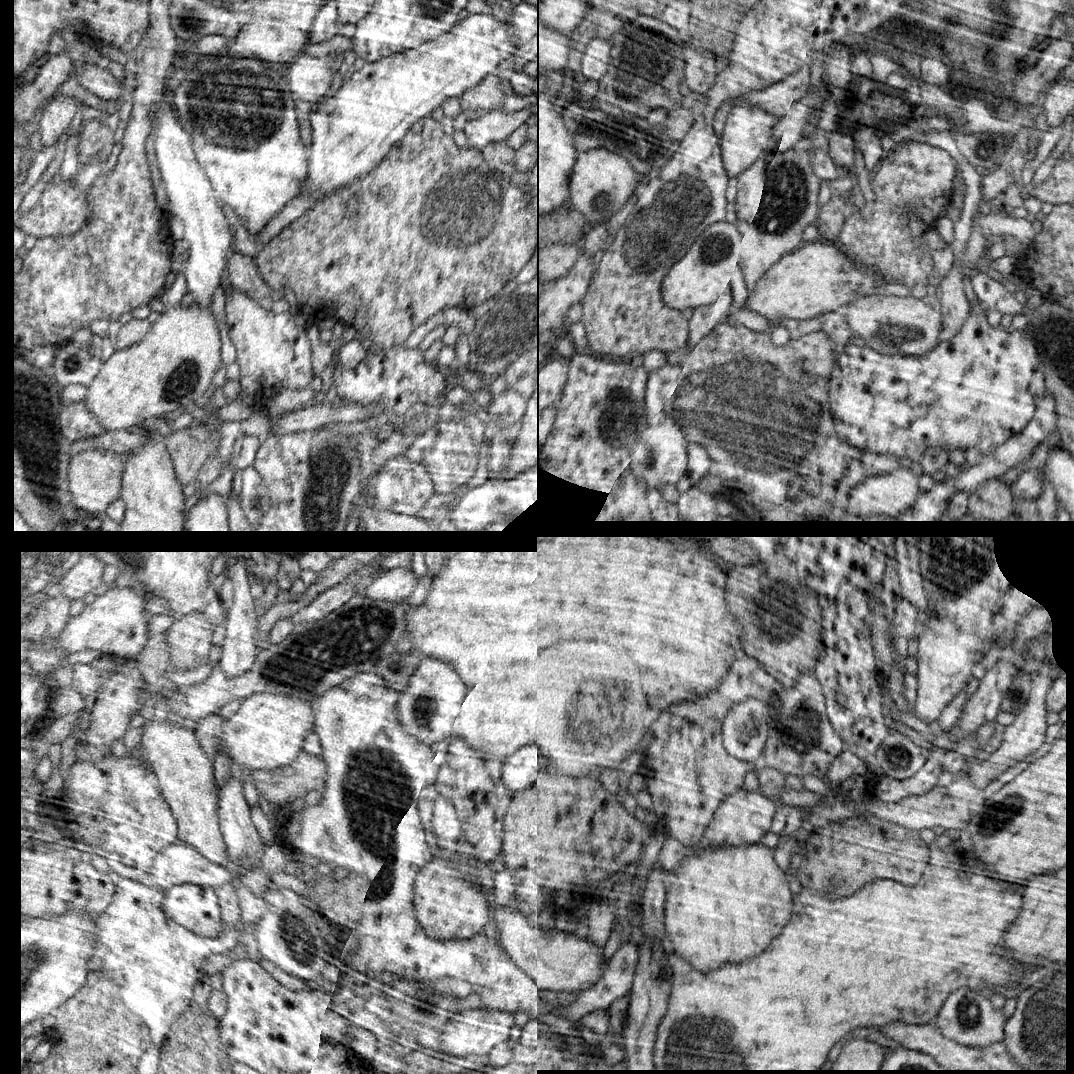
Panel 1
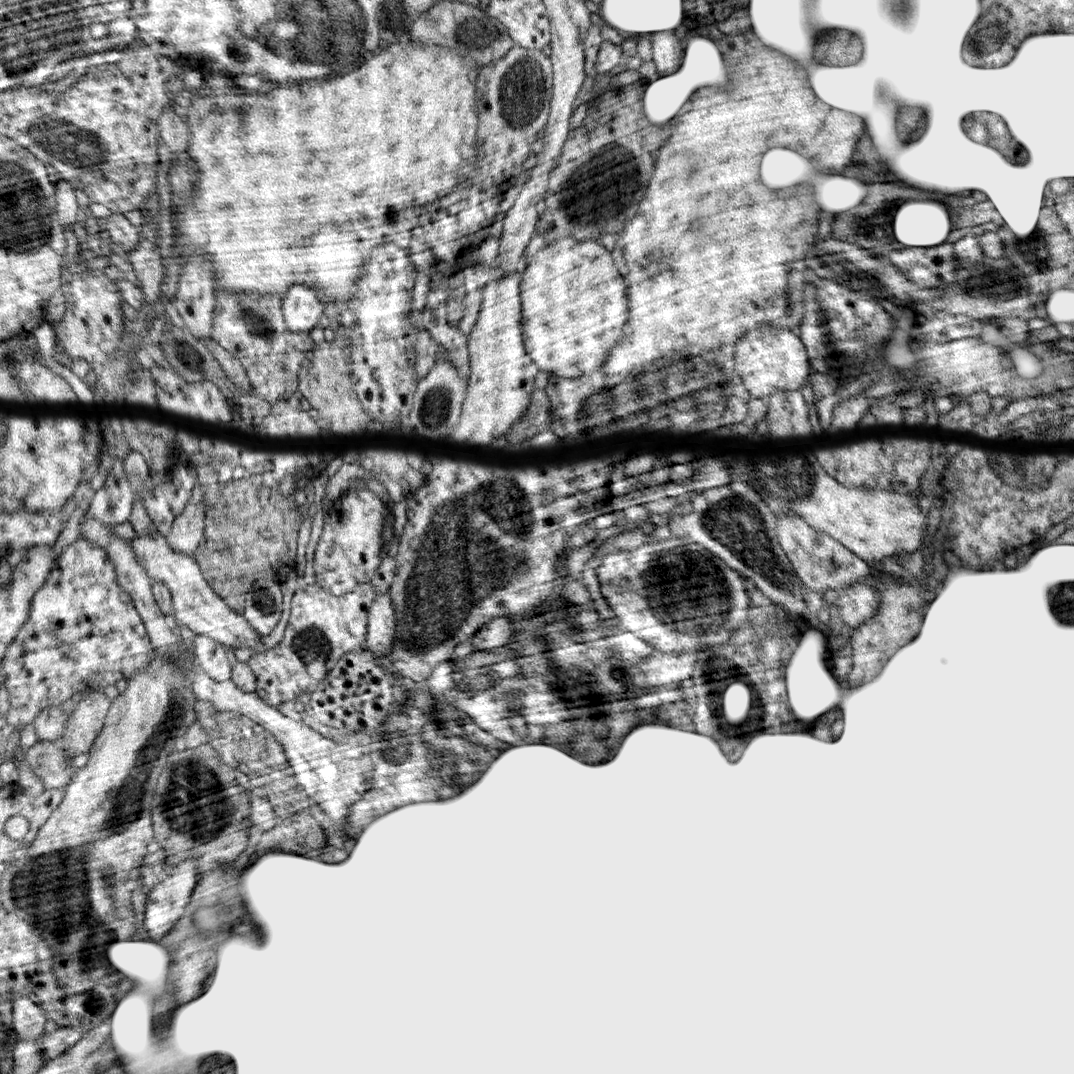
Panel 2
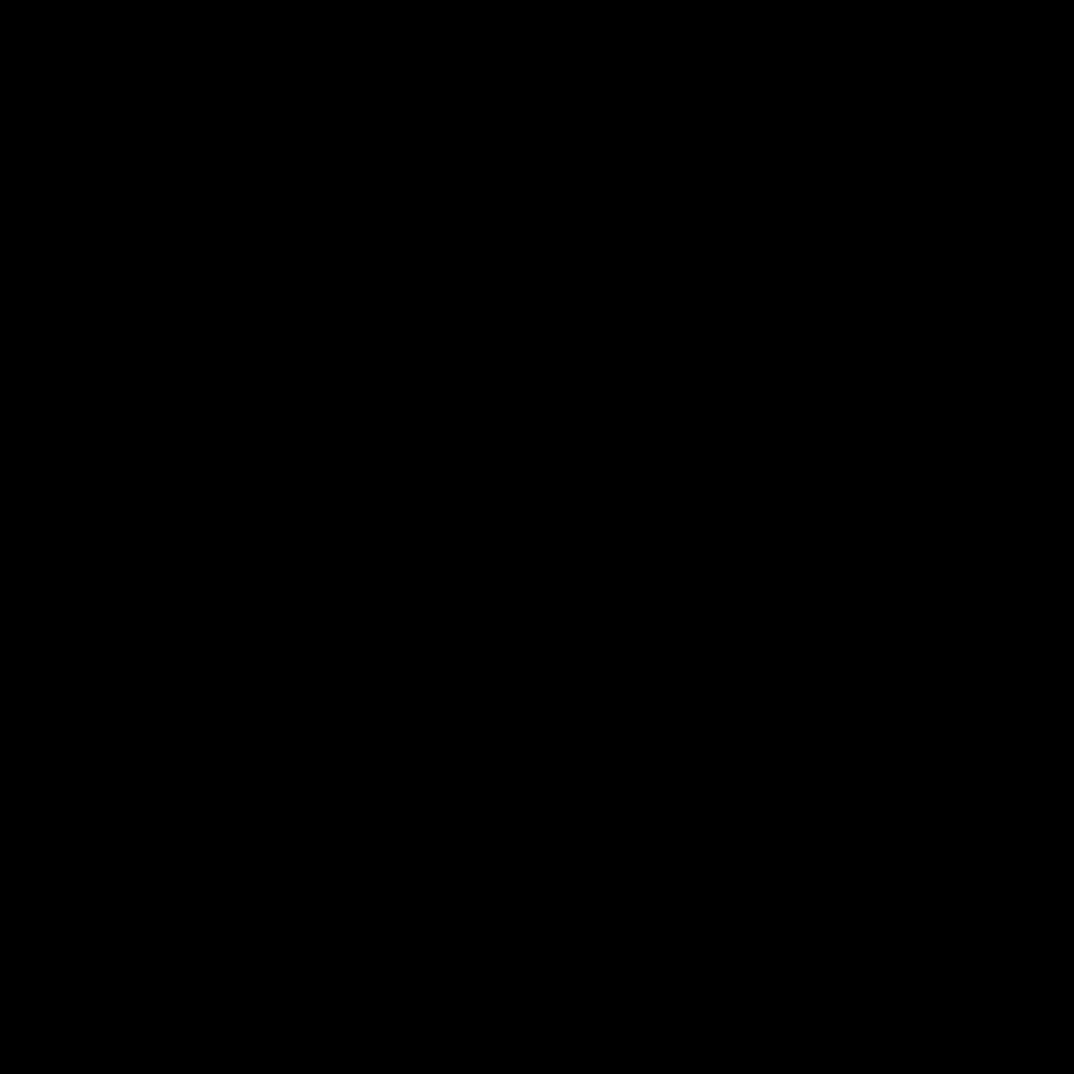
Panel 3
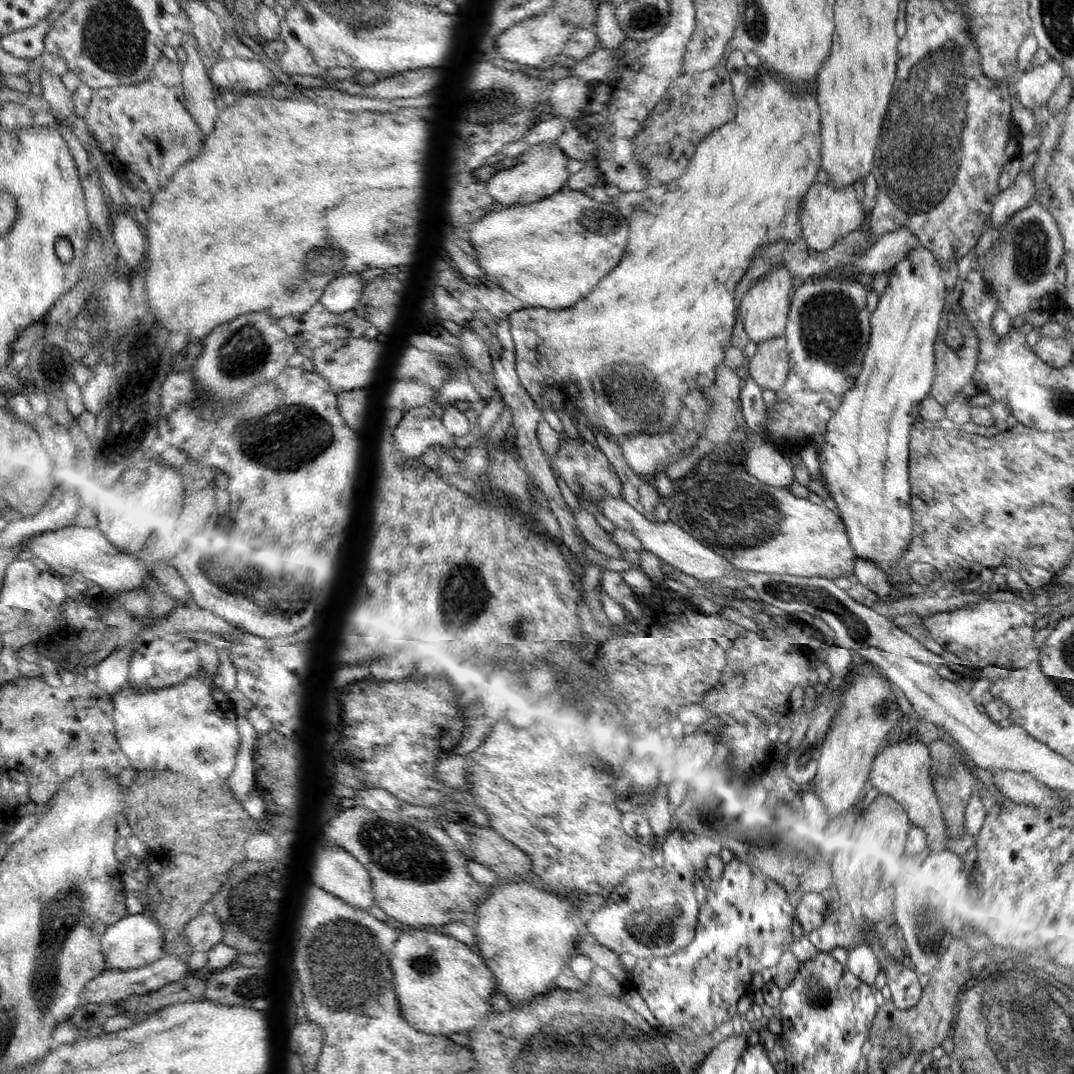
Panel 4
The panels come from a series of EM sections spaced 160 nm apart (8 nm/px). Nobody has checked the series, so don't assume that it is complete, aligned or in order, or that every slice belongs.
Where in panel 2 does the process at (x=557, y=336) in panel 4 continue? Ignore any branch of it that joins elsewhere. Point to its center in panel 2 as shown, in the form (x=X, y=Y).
(x=752, y=121)

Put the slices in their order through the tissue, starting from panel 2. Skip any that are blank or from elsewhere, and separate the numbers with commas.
2, 1, 4

